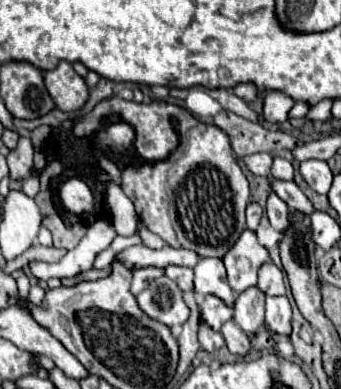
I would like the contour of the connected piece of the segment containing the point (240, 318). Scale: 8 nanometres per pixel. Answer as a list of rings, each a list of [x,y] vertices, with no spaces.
[[[252,286],[238,294],[234,304],[234,320],[248,334],[254,336],[260,326],[264,326],[264,292],[258,286]]]

